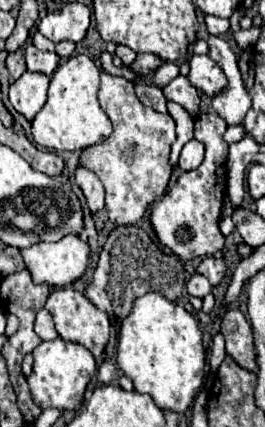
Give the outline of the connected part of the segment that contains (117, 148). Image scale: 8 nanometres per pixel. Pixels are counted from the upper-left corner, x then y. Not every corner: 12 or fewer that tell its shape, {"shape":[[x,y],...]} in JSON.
{"shape":[[101,68],[113,134],[79,164],[105,186],[117,226],[163,196],[175,122]]}

